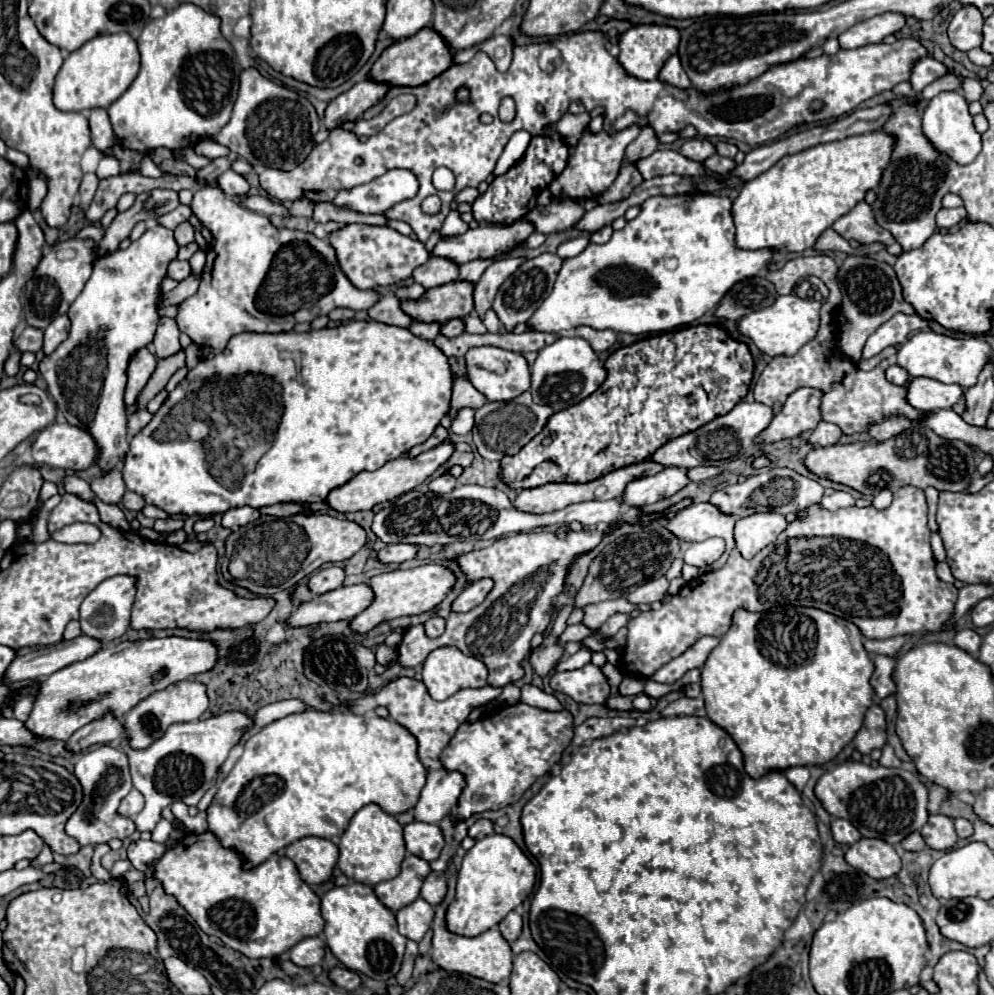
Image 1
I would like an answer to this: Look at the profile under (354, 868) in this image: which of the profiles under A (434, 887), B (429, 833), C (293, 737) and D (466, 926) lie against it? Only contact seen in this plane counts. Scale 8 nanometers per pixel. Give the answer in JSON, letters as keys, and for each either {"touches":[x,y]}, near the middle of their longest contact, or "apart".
{"A":"apart","B":{"touches":[404,840]},"C":{"touches":[361,808]},"D":"apart"}

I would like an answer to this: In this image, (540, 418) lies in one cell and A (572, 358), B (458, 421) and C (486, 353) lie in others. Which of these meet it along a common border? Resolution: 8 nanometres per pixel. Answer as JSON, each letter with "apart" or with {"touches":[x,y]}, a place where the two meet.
{"A":{"touches":[538,403]},"B":{"touches":[473,421]},"C":{"touches":[510,399]}}

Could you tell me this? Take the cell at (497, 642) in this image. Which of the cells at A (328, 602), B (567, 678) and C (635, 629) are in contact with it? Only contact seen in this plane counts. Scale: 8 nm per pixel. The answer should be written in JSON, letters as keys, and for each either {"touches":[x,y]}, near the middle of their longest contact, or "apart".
{"A":"apart","B":"apart","C":"apart"}

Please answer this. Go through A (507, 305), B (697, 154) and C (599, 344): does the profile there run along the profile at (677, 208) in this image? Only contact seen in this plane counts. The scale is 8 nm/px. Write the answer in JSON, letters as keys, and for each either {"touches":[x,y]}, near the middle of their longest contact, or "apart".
{"A":{"touches":[549,294]},"B":"apart","C":{"touches":[594,328]}}

